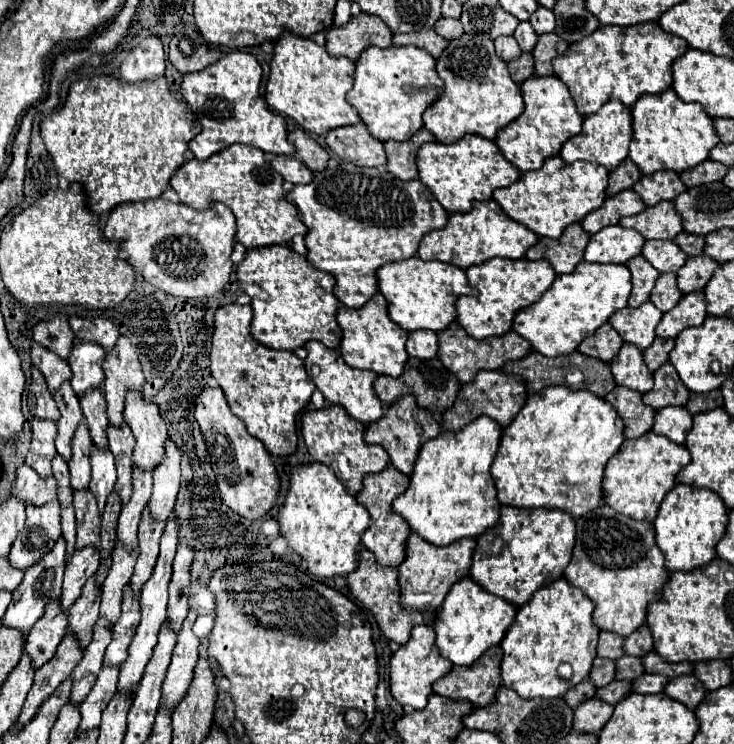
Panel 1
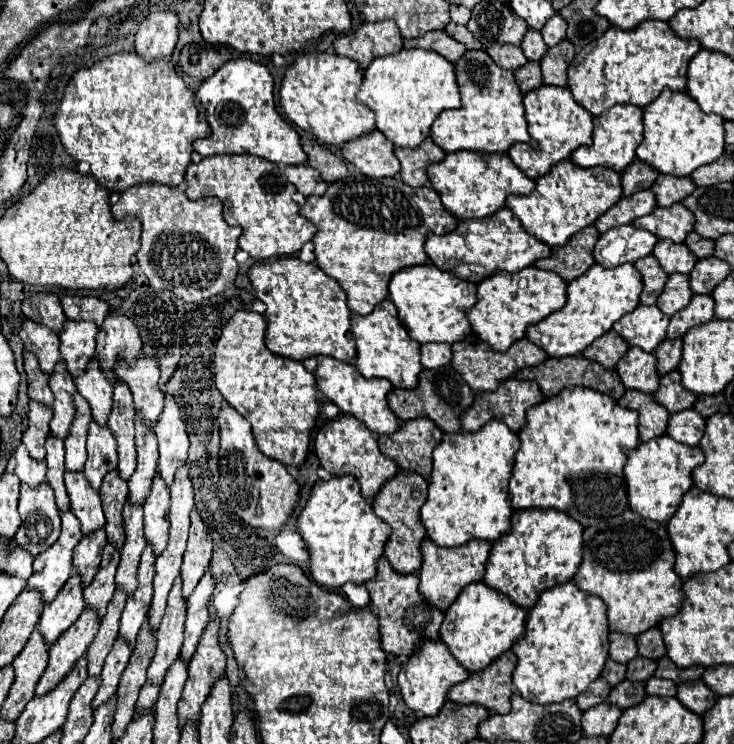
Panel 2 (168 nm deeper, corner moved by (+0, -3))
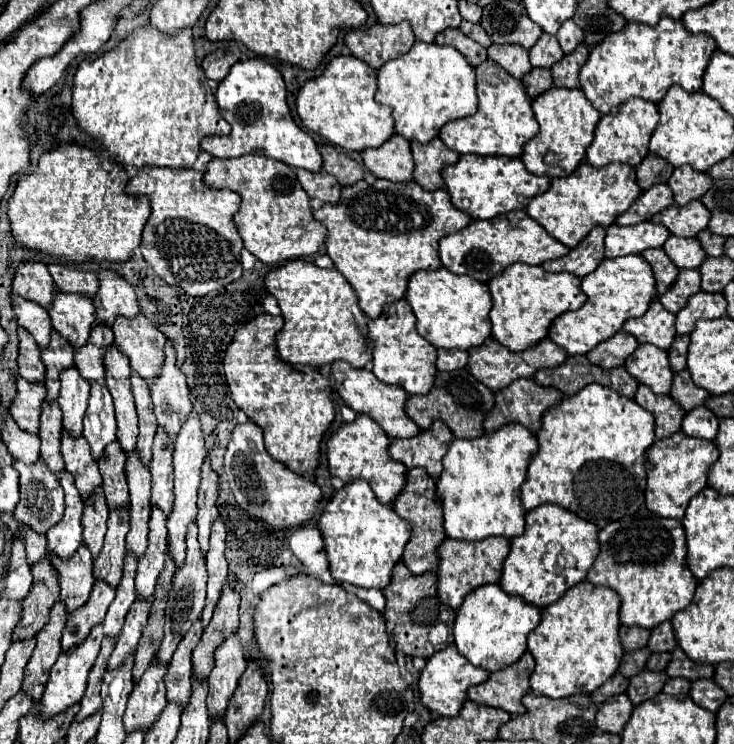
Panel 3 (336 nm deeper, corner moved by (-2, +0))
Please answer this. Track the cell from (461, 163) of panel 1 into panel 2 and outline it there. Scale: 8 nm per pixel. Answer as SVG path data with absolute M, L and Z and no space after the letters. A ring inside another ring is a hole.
M447 154L439 164L429 166L431 186L439 192L443 206L459 220L487 218L505 206L509 194L529 194L535 188L535 180L529 178L511 162L507 154Z

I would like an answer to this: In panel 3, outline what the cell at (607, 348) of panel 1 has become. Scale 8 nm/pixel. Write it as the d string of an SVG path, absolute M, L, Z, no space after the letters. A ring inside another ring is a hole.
M619 331L615 333L613 337L601 341L597 347L593 347L589 353L587 353L587 359L593 363L593 365L599 365L599 367L605 367L605 369L611 369L611 367L619 367L625 363L625 359L637 349L637 339L625 331Z

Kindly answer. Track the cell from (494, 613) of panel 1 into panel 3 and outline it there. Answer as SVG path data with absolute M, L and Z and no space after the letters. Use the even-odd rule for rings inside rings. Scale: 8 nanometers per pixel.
M497 583L481 585L473 589L463 605L457 609L455 617L455 645L459 653L485 671L499 671L515 663L527 649L527 635L537 627L541 619L541 609L523 601L521 597L507 595Z

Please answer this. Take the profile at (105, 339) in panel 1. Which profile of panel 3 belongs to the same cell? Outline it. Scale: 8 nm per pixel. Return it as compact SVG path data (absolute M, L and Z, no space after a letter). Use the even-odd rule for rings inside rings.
M49 265L49 273L61 293L77 293L95 299L99 293L99 279L93 269L73 269L65 265Z

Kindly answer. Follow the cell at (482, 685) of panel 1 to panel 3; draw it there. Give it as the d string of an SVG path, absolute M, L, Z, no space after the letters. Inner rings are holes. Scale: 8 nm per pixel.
M525 651L525 655L521 655L517 663L489 673L487 681L469 687L469 699L481 705L505 709L511 715L521 715L525 713L521 697L529 691L529 675L533 667L535 661L531 659L531 653Z

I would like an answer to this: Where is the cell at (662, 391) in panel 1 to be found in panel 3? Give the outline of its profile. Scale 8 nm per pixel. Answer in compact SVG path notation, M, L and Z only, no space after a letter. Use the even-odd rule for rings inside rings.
M679 371L675 373L673 377L673 385L671 385L671 399L681 405L683 411L691 411L693 407L697 405L703 405L703 401L709 397L709 393L701 387L697 387L693 381L691 381L691 375L689 371Z

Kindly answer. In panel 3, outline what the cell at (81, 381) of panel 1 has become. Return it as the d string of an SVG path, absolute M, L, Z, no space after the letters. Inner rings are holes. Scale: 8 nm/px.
M57 291L57 299L53 301L53 311L49 311L49 315L51 315L53 329L61 337L65 337L73 349L81 349L87 343L95 323L95 305L89 303L89 299L77 299L77 295L61 295Z

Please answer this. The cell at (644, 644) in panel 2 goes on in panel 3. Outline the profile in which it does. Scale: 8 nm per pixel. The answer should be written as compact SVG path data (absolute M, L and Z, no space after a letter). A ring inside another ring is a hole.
M665 621L665 623L651 629L651 637L649 637L649 643L647 643L647 647L651 651L673 651L675 645L677 643L675 643L673 629L671 629L669 621Z

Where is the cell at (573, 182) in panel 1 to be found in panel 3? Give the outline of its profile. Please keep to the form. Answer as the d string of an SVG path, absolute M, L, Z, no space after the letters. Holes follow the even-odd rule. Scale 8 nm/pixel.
M581 163L571 175L551 179L551 185L545 193L529 199L527 213L533 217L553 239L561 241L565 247L573 249L577 243L595 227L609 227L617 215L627 211L631 203L639 197L641 189L635 181L635 169L625 163L609 163L603 167L591 167ZM609 175L615 175L612 179ZM603 177L605 183L603 183Z

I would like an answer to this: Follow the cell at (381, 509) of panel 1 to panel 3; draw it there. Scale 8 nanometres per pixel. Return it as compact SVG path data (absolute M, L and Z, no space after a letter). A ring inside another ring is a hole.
M423 467L407 471L405 489L397 495L397 499L391 503L391 507L397 515L401 515L405 521L409 521L413 525L411 539L403 551L405 567L411 573L419 573L419 575L425 571L433 571L437 567L437 545L445 539L445 531L443 531L441 503L437 501L437 495L435 495L435 481L427 475L427 471Z

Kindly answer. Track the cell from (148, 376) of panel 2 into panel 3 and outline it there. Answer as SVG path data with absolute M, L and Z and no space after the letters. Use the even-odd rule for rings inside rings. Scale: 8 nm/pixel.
M141 313L137 319L133 319L133 323L129 323L129 319L117 319L111 329L115 333L113 347L129 357L131 369L141 379L149 383L155 381L165 361L163 349L167 339L163 337L163 333L157 331Z

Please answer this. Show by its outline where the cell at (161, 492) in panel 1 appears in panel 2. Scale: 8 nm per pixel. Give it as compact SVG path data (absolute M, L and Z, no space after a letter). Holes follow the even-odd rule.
M165 394L165 408L153 426L159 440L159 474L167 486L173 484L175 470L183 464L189 450L185 418L175 402L175 396Z

